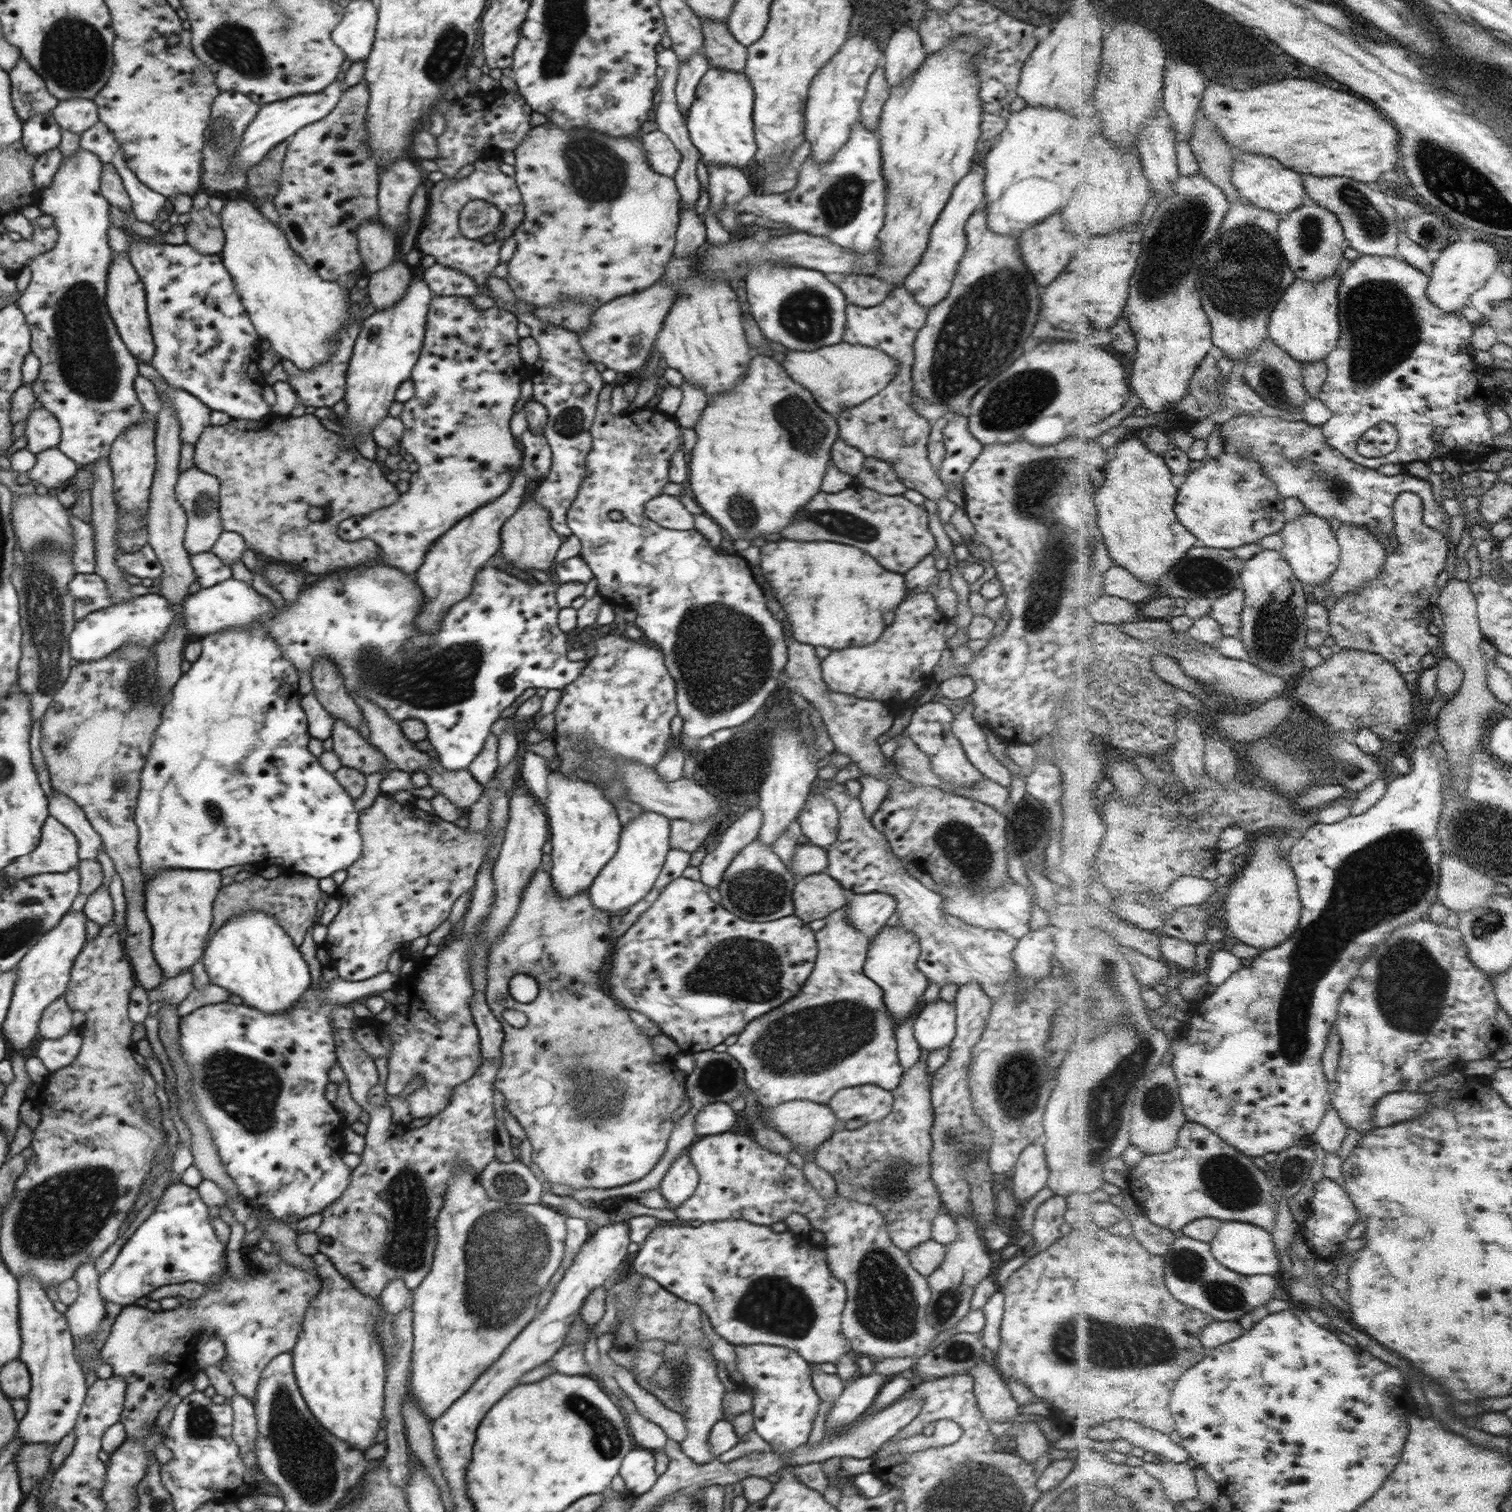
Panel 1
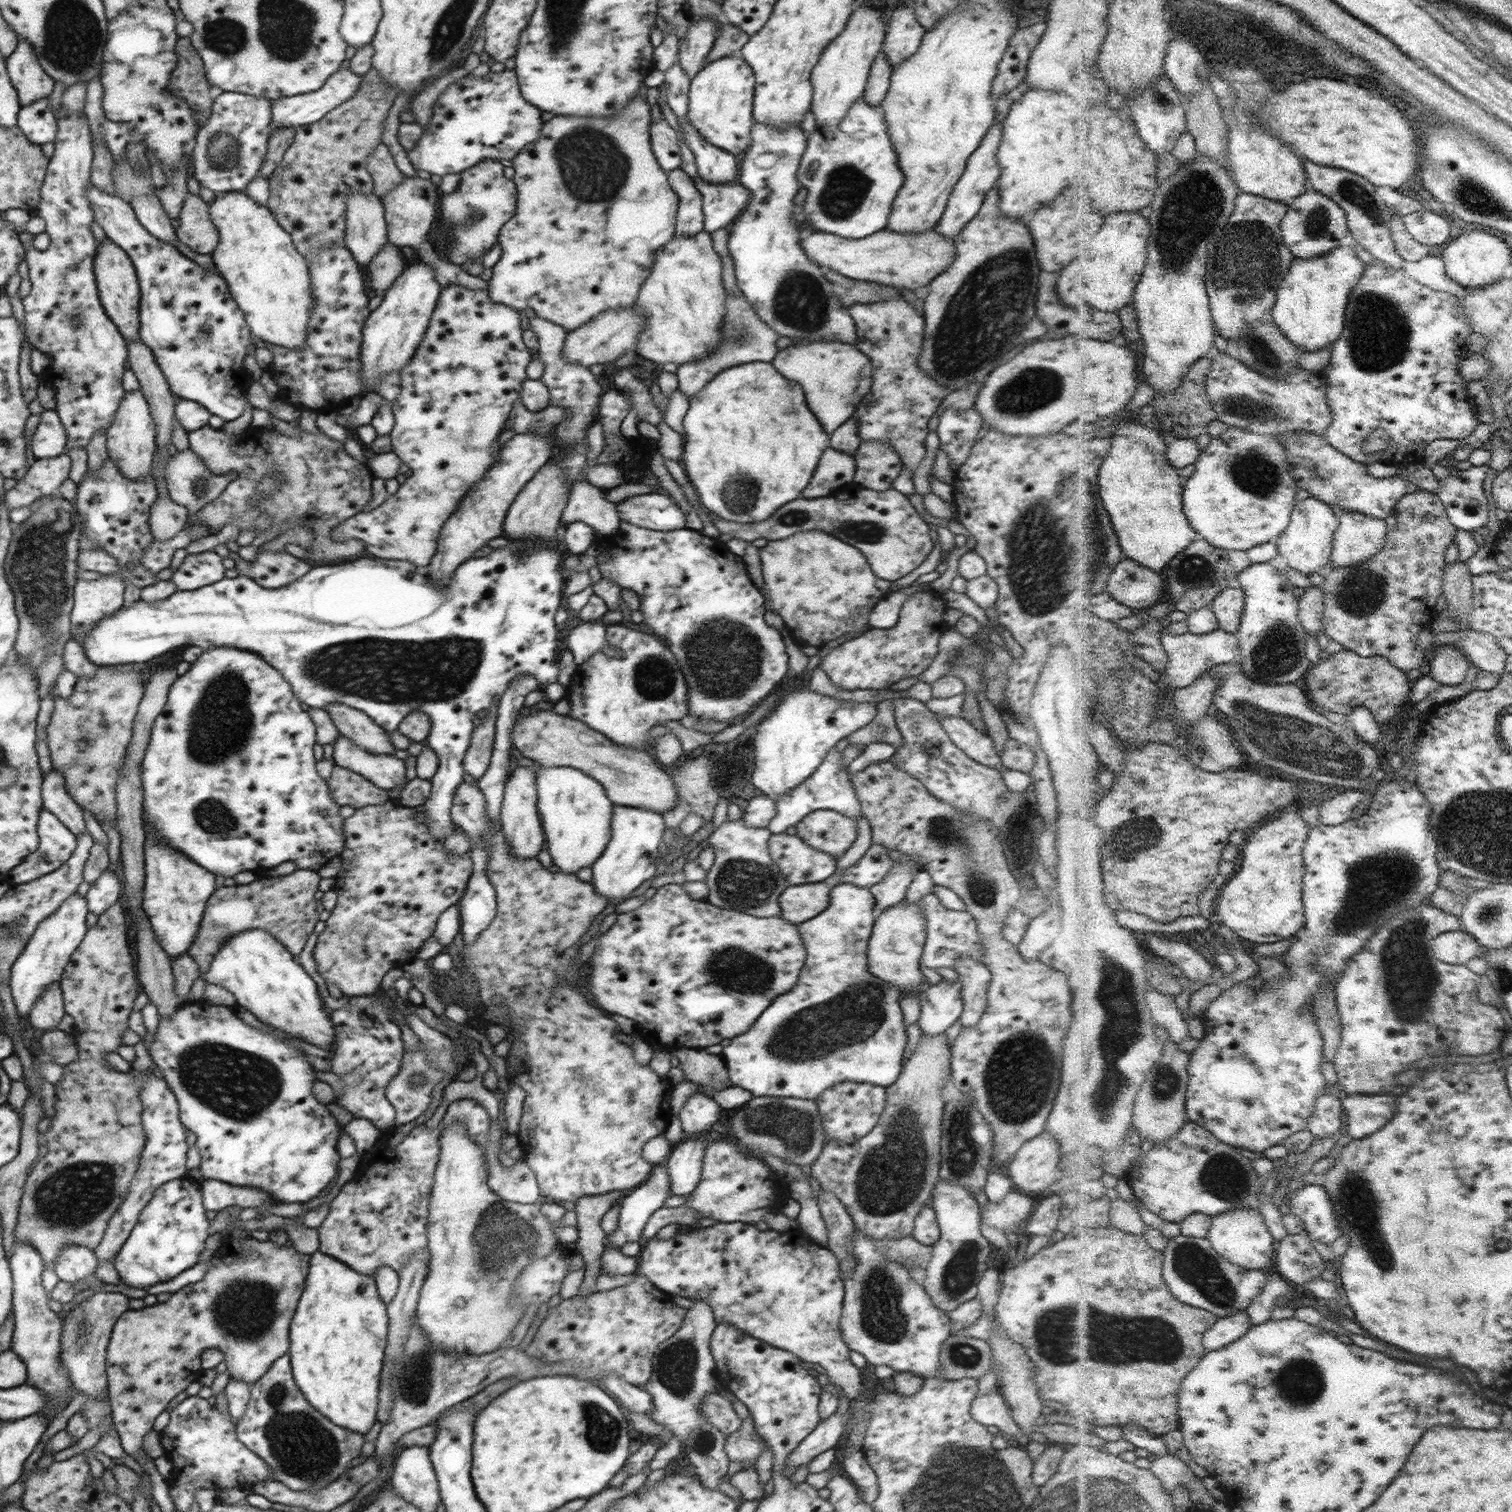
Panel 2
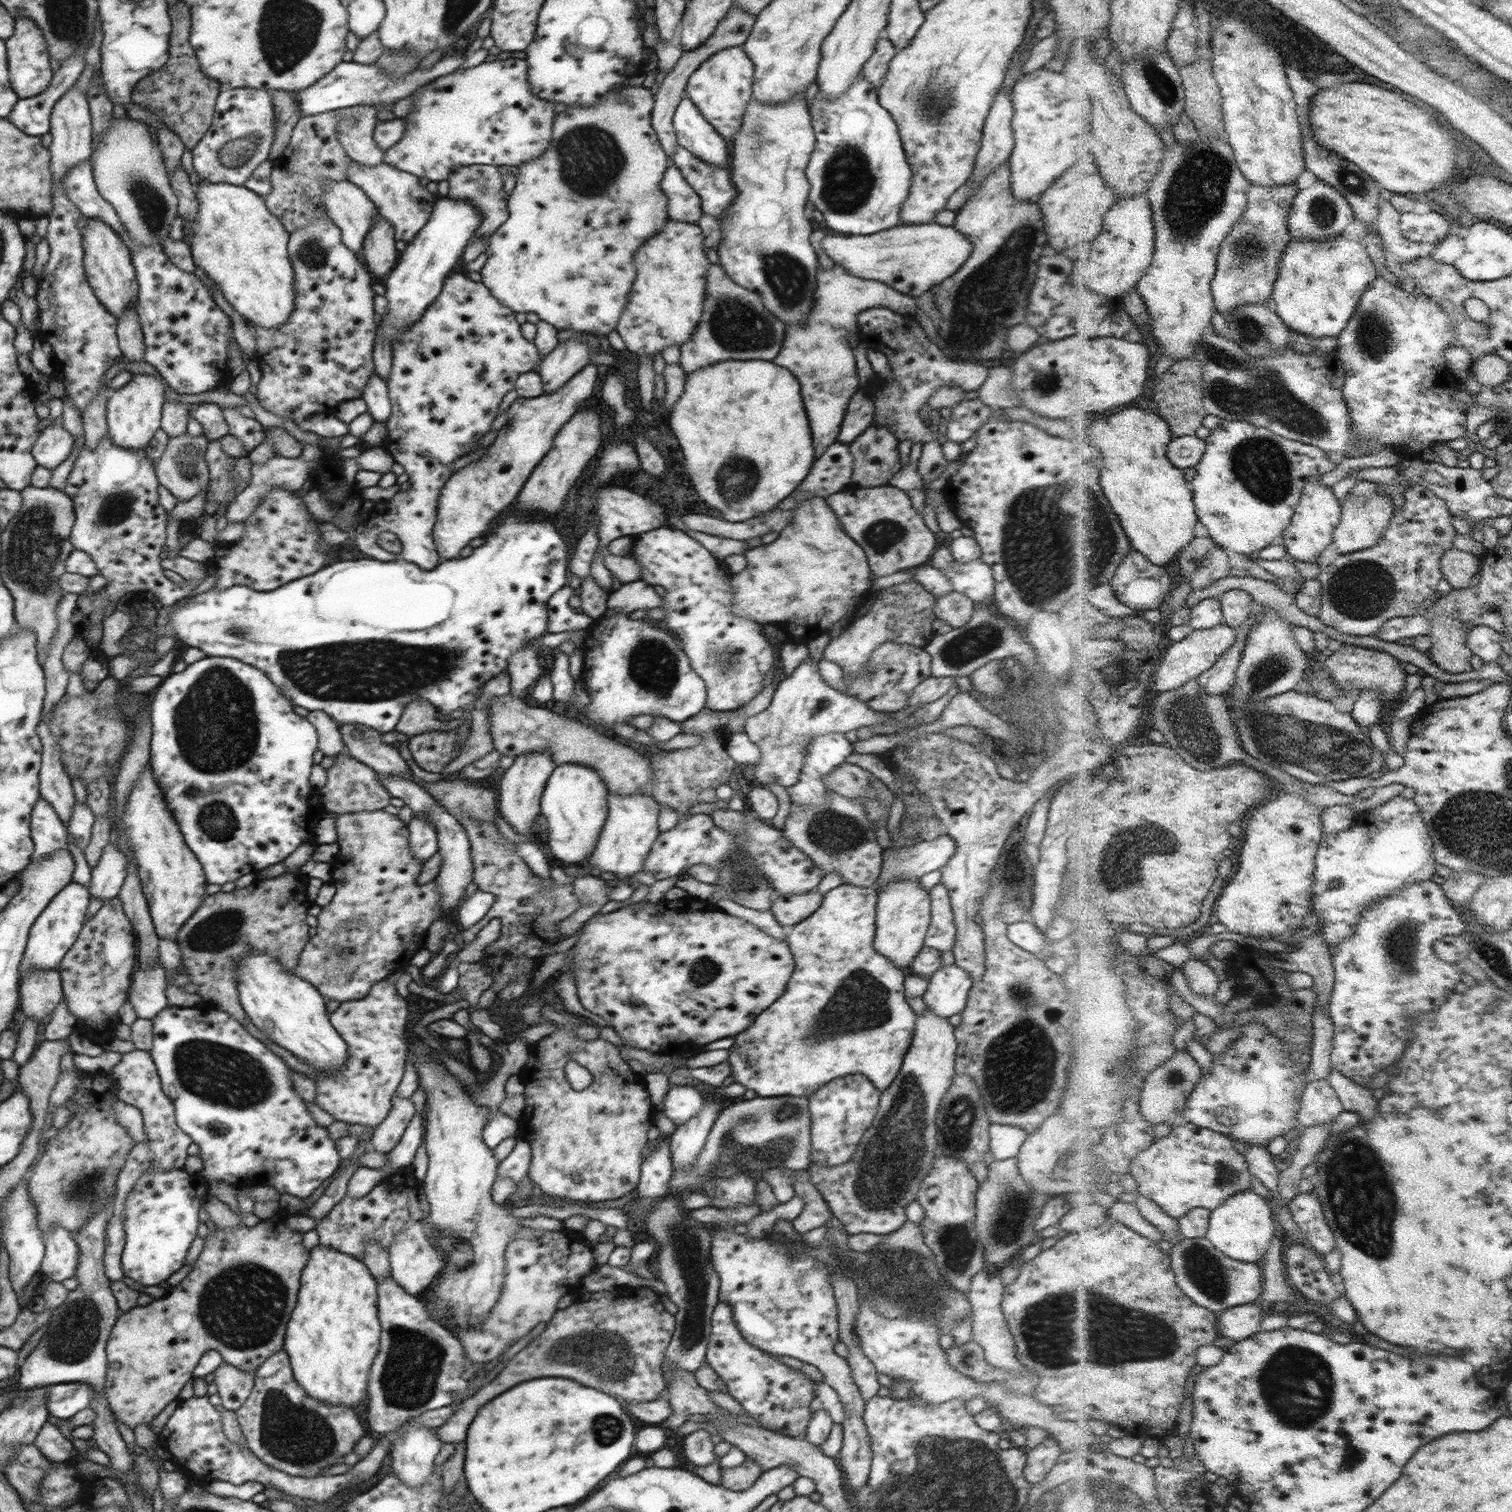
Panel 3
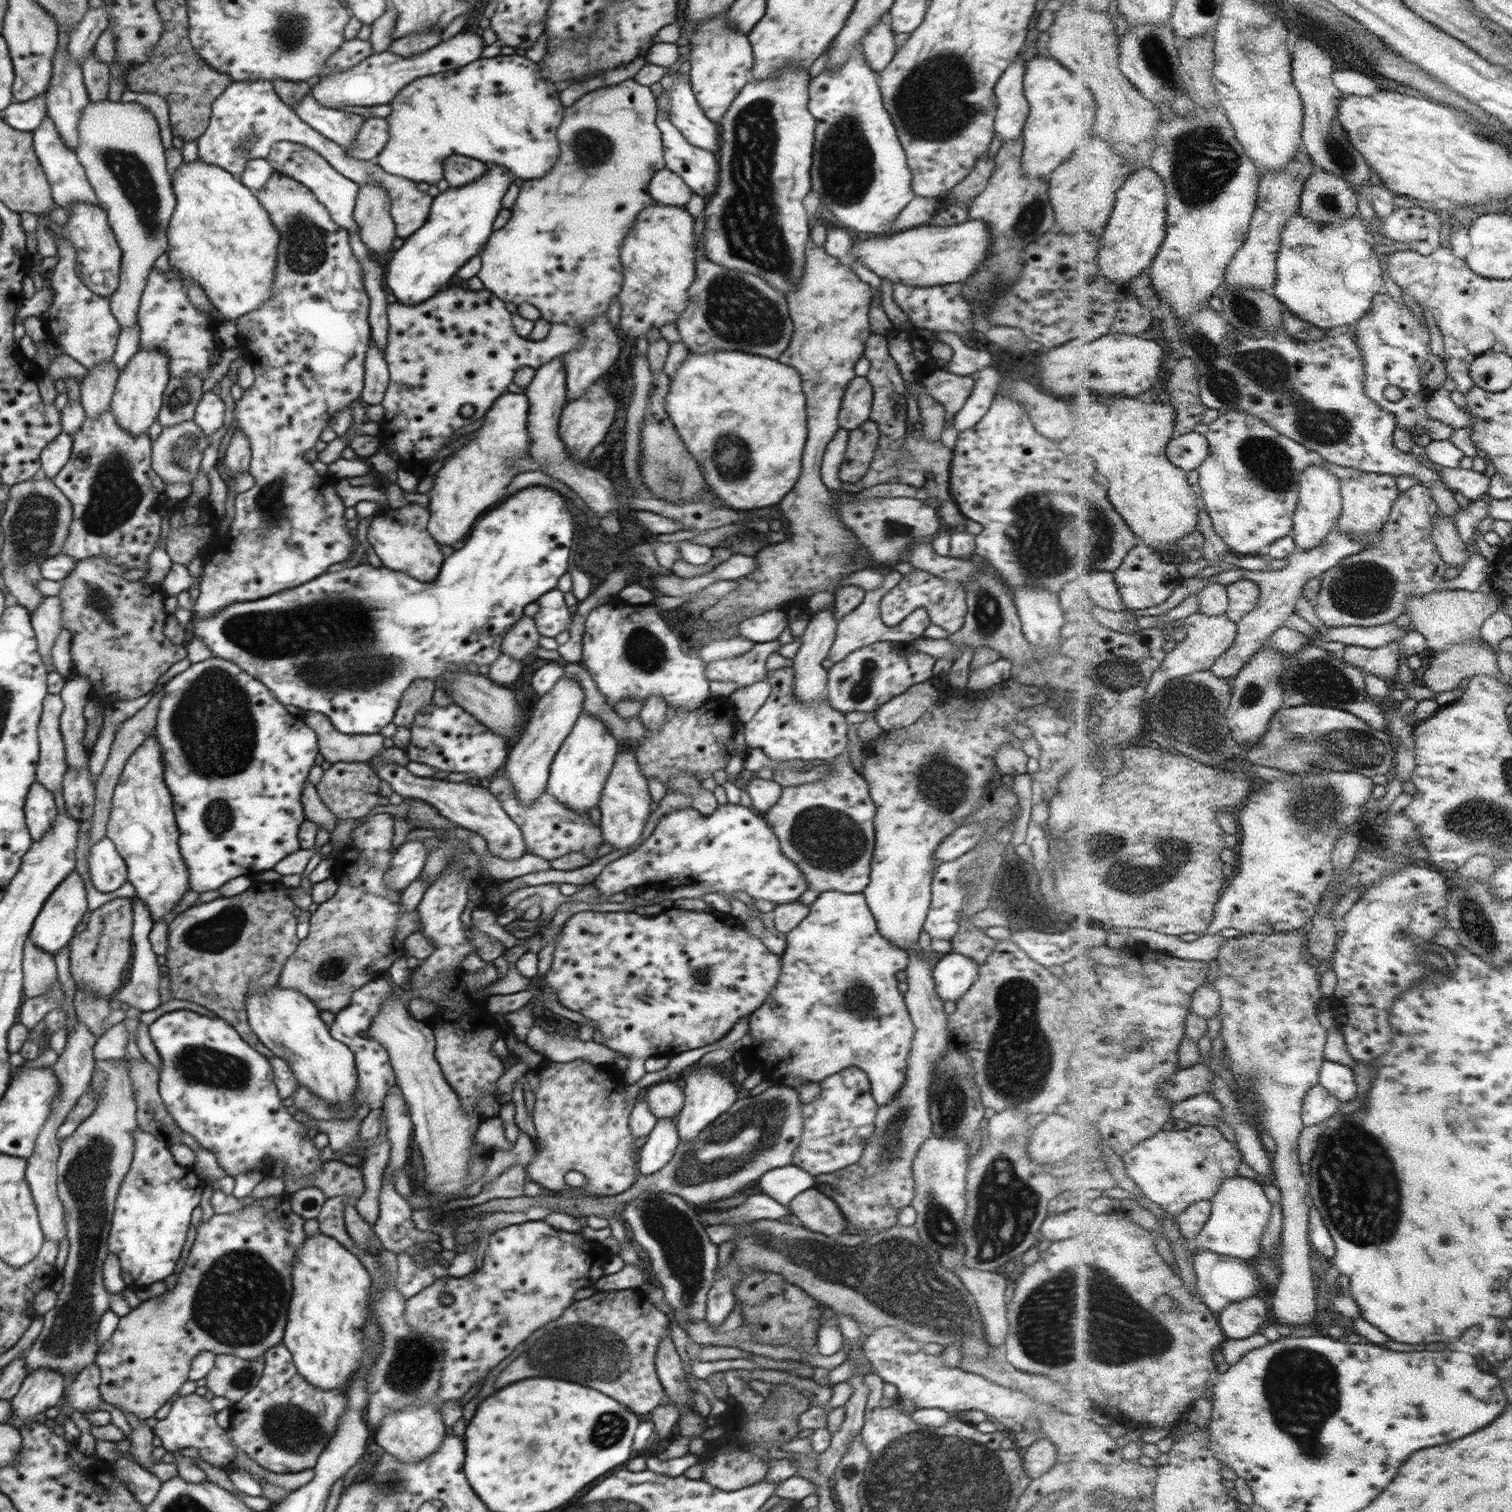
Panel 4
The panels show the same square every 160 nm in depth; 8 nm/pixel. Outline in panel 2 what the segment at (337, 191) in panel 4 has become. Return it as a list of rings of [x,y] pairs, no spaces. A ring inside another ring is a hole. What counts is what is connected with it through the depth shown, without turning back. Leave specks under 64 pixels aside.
[[[355,192],[347,196],[345,215],[346,248],[358,264],[367,265],[389,243],[385,208],[373,192]]]

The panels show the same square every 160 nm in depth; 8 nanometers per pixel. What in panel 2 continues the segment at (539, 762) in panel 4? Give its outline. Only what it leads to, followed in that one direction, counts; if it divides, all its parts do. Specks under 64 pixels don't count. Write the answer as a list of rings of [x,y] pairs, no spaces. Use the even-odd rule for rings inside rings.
[[[519,766],[507,778],[501,804],[501,828],[509,844],[509,851],[516,858],[537,858],[544,846],[545,834],[537,807],[537,768]]]

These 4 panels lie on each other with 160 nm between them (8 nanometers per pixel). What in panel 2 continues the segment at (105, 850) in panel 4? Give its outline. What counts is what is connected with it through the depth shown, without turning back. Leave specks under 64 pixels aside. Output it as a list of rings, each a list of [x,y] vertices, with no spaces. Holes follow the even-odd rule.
[[[106,869],[92,884],[85,895],[89,912],[98,916],[109,909],[116,901],[122,900],[122,882],[119,876]]]

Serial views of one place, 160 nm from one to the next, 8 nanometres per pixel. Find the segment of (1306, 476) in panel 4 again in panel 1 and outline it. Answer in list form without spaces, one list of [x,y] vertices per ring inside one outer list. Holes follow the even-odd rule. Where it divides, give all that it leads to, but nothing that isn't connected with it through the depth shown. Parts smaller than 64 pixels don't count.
[[[1308,509],[1302,516],[1287,523],[1280,533],[1285,540],[1283,551],[1286,553],[1300,581],[1308,584],[1308,589],[1315,585],[1331,582],[1335,572],[1343,562],[1343,548],[1337,532],[1332,528],[1332,521]]]

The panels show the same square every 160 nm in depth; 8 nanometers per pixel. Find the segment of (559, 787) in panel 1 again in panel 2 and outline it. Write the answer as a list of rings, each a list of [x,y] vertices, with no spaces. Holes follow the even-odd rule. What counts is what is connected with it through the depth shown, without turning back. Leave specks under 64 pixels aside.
[[[524,756],[514,759],[518,766],[537,768],[537,807],[553,864],[570,875],[591,867],[611,837],[614,803],[606,796],[605,788],[595,778],[571,767],[548,768]]]

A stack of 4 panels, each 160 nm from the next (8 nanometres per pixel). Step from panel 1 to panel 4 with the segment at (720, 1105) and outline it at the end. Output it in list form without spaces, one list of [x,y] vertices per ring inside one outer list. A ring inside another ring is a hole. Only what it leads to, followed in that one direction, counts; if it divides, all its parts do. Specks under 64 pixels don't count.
[[[672,1078],[643,1090],[641,1100],[648,1103],[648,1109],[657,1119],[661,1119],[675,1118],[684,1108],[686,1097],[684,1090],[674,1084]]]

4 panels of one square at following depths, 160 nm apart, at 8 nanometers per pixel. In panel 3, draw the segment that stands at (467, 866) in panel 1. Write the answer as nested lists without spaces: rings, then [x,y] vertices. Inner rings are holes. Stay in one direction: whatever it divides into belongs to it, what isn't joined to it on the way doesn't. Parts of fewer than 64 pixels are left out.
[[[383,810],[370,812],[352,812],[346,814],[330,814],[335,816],[335,829],[339,846],[338,858],[342,864],[333,864],[330,883],[335,886],[336,892],[332,900],[322,907],[317,916],[317,933],[309,939],[302,949],[298,964],[292,970],[302,980],[307,980],[322,996],[338,1002],[360,1000],[382,978],[393,974],[400,968],[408,966],[415,952],[424,945],[425,932],[430,925],[440,919],[443,914],[439,900],[441,895],[437,891],[435,880],[428,884],[417,884],[416,879],[426,861],[414,858],[409,848],[409,827],[404,825],[397,815],[386,813]],[[342,922],[356,922],[366,930],[368,938],[362,944],[360,954],[346,954],[338,952],[340,960],[334,966],[334,940],[336,930]]]

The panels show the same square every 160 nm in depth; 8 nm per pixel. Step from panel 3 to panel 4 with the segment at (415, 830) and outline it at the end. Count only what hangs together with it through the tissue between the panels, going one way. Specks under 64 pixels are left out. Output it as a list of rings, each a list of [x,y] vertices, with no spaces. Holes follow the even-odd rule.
[[[425,839],[405,841],[398,847],[392,858],[392,866],[388,867],[385,876],[387,886],[403,892],[422,874],[426,860],[428,860],[428,854]]]

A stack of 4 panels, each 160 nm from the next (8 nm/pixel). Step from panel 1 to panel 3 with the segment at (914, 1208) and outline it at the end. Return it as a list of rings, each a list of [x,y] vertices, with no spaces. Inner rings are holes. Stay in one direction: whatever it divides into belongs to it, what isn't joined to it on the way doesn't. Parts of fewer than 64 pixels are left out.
[[[928,1008],[925,1009],[917,1016],[913,1039],[908,1052],[904,1055],[900,1073],[887,1091],[881,1094],[878,1113],[870,1129],[862,1136],[852,1158],[847,1163],[839,1164],[838,1167],[825,1167],[814,1162],[810,1164],[809,1180],[819,1190],[820,1196],[824,1197],[833,1216],[845,1226],[848,1234],[887,1235],[897,1231],[908,1221],[906,1208],[916,1201],[922,1181],[940,1152],[935,1120],[942,1106],[942,1100],[954,1080],[956,1051],[955,1031],[950,1021],[936,1016]]]

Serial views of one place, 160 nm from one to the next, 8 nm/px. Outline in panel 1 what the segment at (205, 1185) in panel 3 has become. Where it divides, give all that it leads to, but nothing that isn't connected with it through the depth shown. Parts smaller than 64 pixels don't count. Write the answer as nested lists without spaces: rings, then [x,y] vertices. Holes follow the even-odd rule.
[[[180,1182],[166,1189],[158,1206],[126,1240],[117,1259],[100,1275],[99,1293],[104,1302],[125,1307],[166,1284],[194,1281],[205,1285],[220,1281],[227,1270],[226,1244],[214,1233],[207,1205],[200,1199],[196,1187]]]

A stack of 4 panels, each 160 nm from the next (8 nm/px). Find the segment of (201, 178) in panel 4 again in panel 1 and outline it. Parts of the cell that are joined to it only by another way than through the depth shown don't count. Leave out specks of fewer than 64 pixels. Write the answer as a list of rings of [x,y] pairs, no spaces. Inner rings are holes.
[[[226,199],[219,217],[226,236],[220,255],[223,257],[224,266],[231,274],[244,308],[247,308],[255,331],[262,340],[268,340],[271,350],[277,352],[282,359],[291,360],[299,369],[305,371],[331,359],[329,356],[333,353],[335,336],[351,321],[347,288],[333,280],[321,279],[318,273],[294,252],[284,236],[284,231],[270,222],[252,200]]]

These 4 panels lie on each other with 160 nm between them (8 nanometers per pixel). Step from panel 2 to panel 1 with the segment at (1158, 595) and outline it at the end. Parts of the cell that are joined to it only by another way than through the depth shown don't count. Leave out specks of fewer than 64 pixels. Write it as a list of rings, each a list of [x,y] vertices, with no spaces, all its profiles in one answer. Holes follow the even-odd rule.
[[[1116,564],[1106,573],[1105,593],[1118,596],[1132,603],[1140,603],[1152,598],[1157,586],[1144,584],[1128,568]]]

